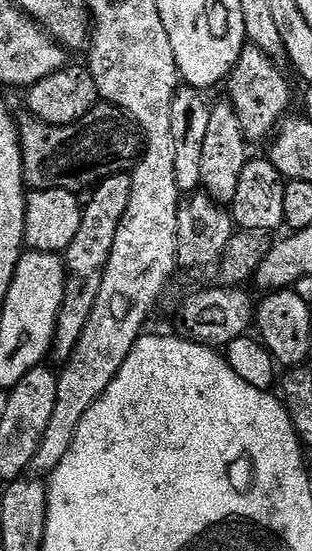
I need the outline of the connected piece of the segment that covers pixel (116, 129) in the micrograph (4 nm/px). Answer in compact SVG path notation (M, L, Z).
M100 103L77 123L68 125L50 125L33 114L23 111L17 117L19 127L19 146L23 160L23 184L28 190L36 189L68 189L70 193L78 194L79 189L90 190L106 179L109 175L126 173L134 170L144 148L145 138L139 124L116 105Z

